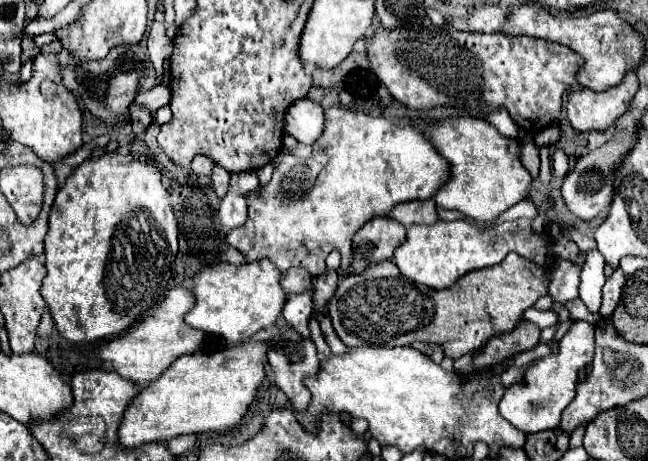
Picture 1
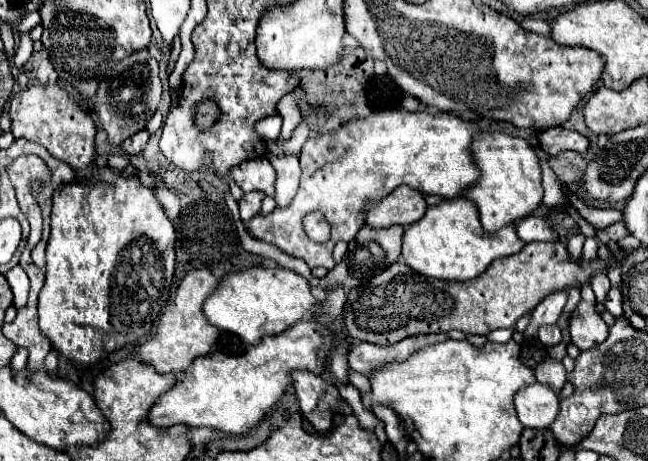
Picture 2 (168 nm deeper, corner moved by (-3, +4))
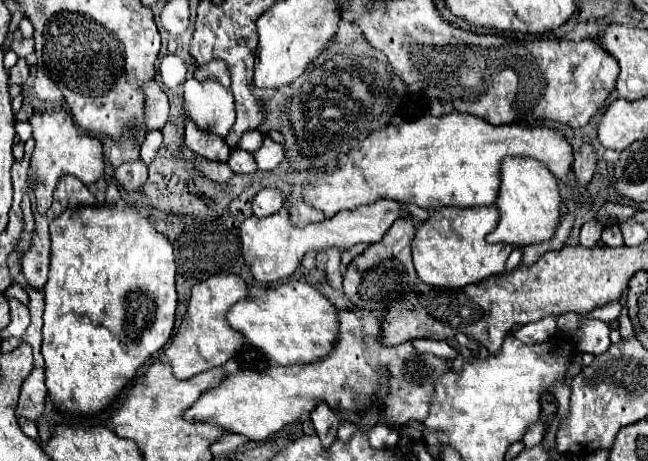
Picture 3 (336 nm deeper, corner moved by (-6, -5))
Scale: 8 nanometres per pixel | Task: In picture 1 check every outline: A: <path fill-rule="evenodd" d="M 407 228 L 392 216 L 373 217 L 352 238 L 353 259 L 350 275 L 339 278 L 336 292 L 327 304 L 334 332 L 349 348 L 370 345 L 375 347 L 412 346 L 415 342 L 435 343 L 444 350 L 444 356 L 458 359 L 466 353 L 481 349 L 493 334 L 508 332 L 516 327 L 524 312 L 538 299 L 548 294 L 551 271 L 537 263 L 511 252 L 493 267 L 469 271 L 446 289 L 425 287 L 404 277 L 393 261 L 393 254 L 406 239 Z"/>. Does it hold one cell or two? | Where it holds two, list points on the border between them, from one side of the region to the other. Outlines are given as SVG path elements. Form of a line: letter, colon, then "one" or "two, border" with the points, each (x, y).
A: two, border (392, 260), (389, 258), (377, 260), (361, 271), (352, 273)

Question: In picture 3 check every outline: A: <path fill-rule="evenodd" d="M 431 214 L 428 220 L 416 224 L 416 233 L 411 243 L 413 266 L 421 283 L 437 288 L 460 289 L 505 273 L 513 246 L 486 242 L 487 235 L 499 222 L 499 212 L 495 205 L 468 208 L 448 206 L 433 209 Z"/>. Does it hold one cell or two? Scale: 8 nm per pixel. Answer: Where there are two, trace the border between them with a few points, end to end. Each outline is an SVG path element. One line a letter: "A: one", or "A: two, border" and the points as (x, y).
A: one

